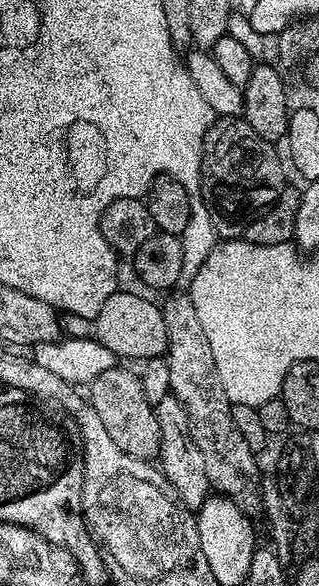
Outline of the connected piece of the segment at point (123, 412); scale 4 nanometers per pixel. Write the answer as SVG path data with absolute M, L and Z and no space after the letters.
M116 365L99 374L88 388L87 395L95 413L99 413L100 419L103 420L103 426L106 427L111 441L115 441L115 445L119 445L119 449L123 449L123 453L131 457L153 461L161 454L157 413L151 399L149 403L144 381L125 367L128 366Z

